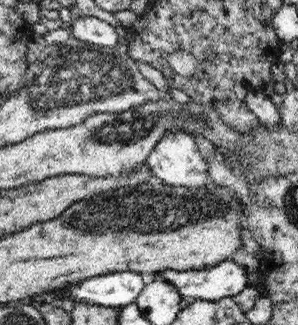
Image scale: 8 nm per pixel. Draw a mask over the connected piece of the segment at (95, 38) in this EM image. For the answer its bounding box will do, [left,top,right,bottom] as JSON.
[72,16,119,48]

